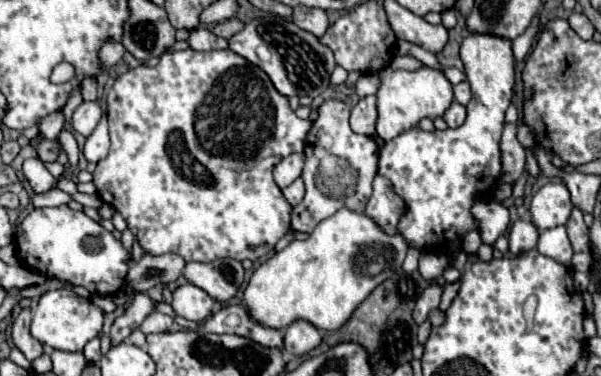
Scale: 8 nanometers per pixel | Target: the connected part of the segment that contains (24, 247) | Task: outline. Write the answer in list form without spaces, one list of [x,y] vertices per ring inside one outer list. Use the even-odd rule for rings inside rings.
[[[68,206],[36,208],[16,228],[16,244],[20,260],[48,278],[82,286],[100,296],[114,296],[126,286],[132,252],[84,212],[70,210]]]

